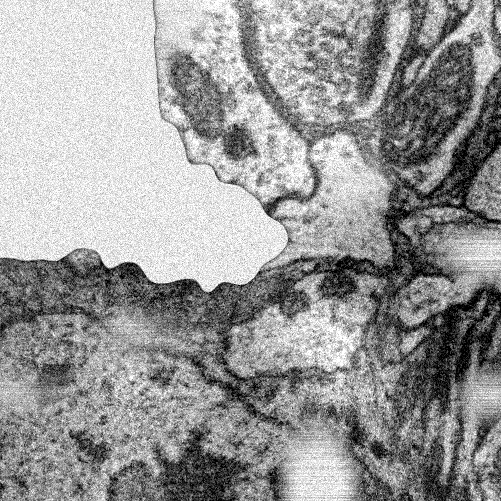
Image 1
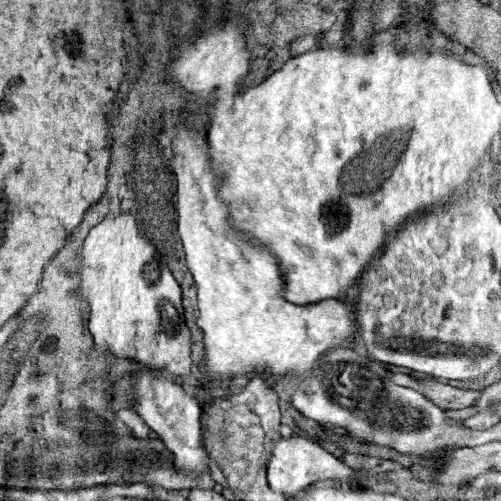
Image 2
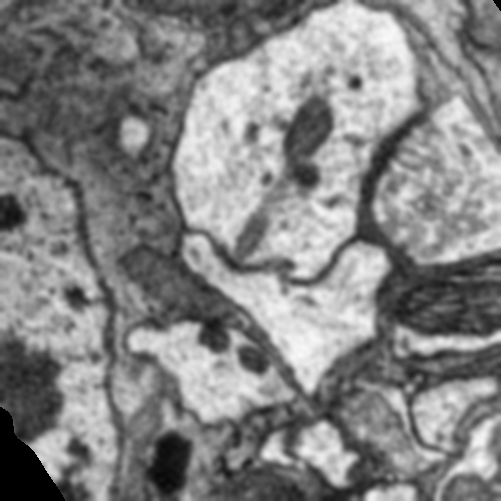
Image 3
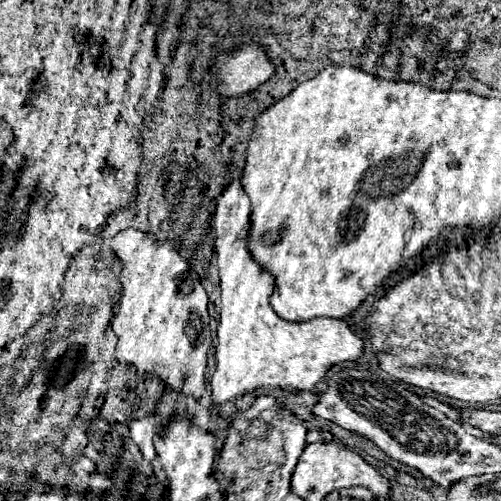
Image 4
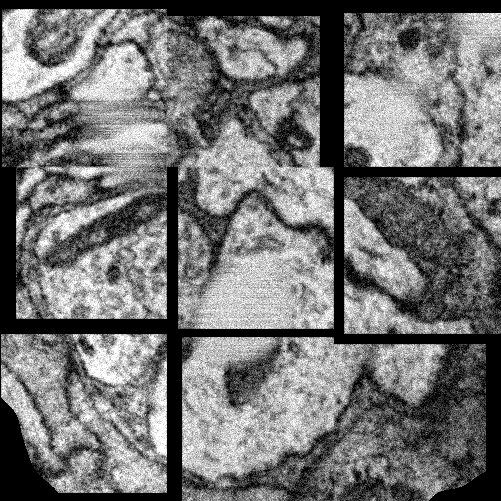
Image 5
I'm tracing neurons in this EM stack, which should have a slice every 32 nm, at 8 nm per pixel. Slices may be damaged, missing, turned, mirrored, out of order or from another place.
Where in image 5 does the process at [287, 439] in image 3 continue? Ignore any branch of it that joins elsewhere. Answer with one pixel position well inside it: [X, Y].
[271, 20]

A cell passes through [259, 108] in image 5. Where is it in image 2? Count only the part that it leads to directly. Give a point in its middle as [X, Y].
[134, 306]

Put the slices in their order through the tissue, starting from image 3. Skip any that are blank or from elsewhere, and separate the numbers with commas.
3, 4, 1, 2, 5

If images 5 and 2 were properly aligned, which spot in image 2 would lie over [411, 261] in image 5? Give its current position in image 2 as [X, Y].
[172, 153]

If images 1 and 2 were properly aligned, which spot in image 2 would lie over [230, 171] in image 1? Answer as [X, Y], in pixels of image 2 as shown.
[306, 209]

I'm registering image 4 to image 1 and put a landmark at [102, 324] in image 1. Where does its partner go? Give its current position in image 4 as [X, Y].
[153, 101]

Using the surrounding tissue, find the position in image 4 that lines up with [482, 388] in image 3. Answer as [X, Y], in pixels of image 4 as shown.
[374, 483]

